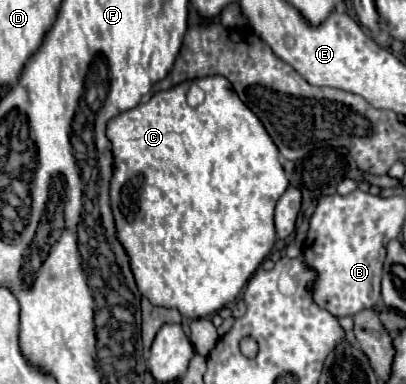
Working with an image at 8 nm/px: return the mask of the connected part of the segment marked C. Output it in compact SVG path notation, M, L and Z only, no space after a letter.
M214 75L214 77L202 77L196 81L200 89L204 89L206 99L198 107L188 107L186 103L186 91L188 83L180 83L168 91L160 91L152 95L152 99L144 105L138 105L130 111L120 113L108 123L106 135L112 143L112 155L114 155L114 173L110 179L110 207L116 223L116 237L124 251L130 257L130 269L134 273L138 291L156 307L168 307L168 309L178 309L180 315L190 317L190 319L202 319L208 315L214 315L218 309L224 305L232 303L248 279L254 275L258 265L264 261L264 257L270 253L274 241L276 241L276 231L274 231L274 207L276 201L282 197L282 193L288 189L288 179L284 175L284 169L278 161L278 147L272 143L270 135L266 133L264 125L256 115L238 99L238 95L232 91L232 85L228 79Z

